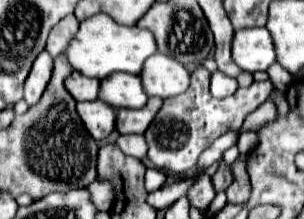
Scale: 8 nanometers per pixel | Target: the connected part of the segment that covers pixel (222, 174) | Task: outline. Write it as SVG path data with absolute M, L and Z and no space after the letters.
M218 161L218 171L216 171L214 177L212 177L214 189L216 189L216 191L224 191L232 181L234 181L234 175L232 175L230 165L224 163L224 161Z

